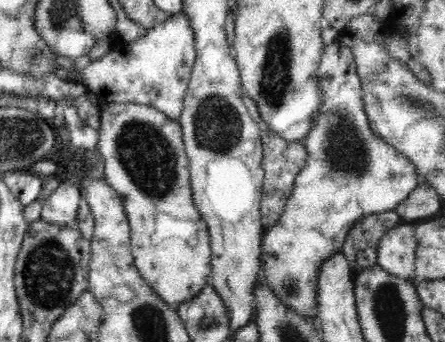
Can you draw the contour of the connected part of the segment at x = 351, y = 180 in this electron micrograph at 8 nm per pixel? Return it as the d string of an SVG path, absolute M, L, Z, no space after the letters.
M340 39L327 41L320 54L320 65L317 68L317 79L321 89L321 106L318 110L316 125L309 131L303 143L306 145L308 160L306 166L300 170L294 182L294 190L290 196L285 211L278 222L265 231L262 238L261 268L263 277L266 277L272 292L290 309L315 320L317 292L317 274L323 262L335 253L342 250L348 226L356 222L356 214L348 214L344 206L348 200L358 201L363 214L381 213L395 210L412 190L419 185L416 167L412 161L400 151L391 152L391 147L384 139L376 135L368 123L366 108L364 107L364 91L358 75L356 62L352 50L342 44Z

